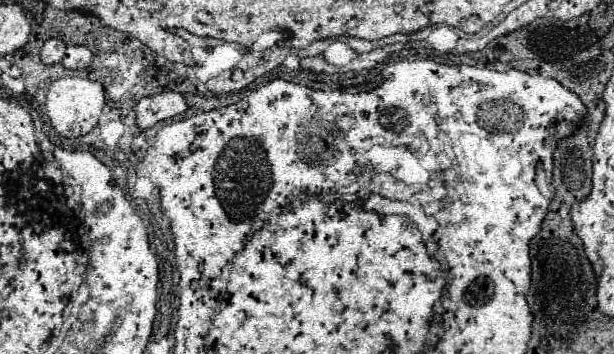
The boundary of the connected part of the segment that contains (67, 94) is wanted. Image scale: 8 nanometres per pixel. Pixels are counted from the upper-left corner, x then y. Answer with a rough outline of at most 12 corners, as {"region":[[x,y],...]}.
{"region":[[102,82],[50,86],[46,112],[68,138],[88,134],[106,106]]}

